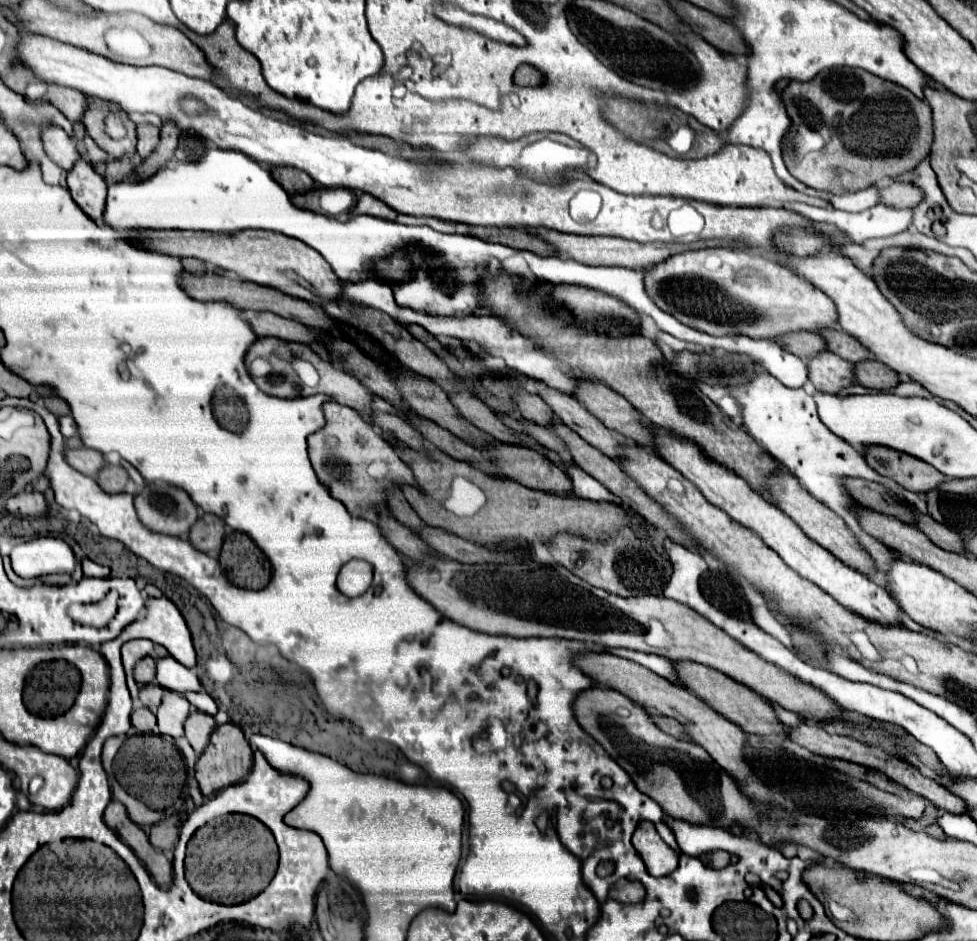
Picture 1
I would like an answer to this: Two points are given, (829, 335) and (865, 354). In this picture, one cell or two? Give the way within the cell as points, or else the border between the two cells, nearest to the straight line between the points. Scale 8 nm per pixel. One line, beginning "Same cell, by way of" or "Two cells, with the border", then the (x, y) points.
Same cell, by way of (847, 340)

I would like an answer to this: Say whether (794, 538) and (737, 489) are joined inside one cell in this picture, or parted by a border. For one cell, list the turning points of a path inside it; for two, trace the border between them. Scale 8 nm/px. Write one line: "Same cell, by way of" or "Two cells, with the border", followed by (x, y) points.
Same cell, by way of (762, 516)

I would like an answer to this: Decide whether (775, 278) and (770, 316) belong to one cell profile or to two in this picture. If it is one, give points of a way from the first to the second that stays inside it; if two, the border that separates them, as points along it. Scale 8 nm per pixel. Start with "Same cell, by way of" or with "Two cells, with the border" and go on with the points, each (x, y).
Same cell, by way of (773, 297)

